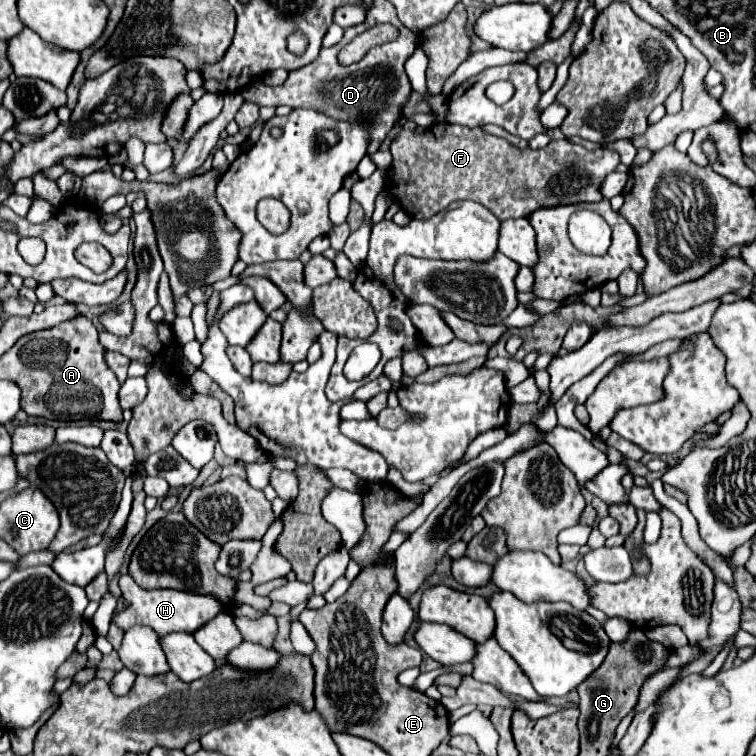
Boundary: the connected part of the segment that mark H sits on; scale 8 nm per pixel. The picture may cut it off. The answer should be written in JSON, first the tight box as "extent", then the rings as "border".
{"extent":[113,574,227,636],"border":[[[123,574],[119,578],[119,588],[123,592],[123,598],[129,602],[129,608],[119,612],[113,618],[119,628],[129,628],[129,624],[143,624],[153,628],[159,636],[165,636],[171,632],[193,634],[211,618],[215,618],[219,612],[227,612],[227,608],[221,606],[213,596],[195,596],[195,594],[177,592],[177,590],[143,590],[135,584],[135,580],[131,580],[129,574]]]}

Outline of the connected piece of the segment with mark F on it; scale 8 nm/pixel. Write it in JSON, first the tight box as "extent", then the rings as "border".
{"extent":[387,122,619,220],"border":[[[449,122],[433,124],[421,134],[415,130],[401,130],[391,140],[391,154],[393,154],[393,162],[387,170],[389,174],[387,190],[391,198],[399,202],[401,210],[417,220],[431,218],[433,214],[445,210],[455,200],[475,200],[485,208],[489,208],[499,220],[525,218],[531,212],[535,212],[535,208],[597,202],[601,200],[599,194],[601,180],[619,166],[619,154],[615,150],[607,150],[607,148],[585,150],[577,144],[571,144],[569,140],[553,140],[549,142],[549,146],[541,150],[531,150],[531,148],[519,150],[511,146],[507,140],[487,134],[483,128],[465,128]]]}

